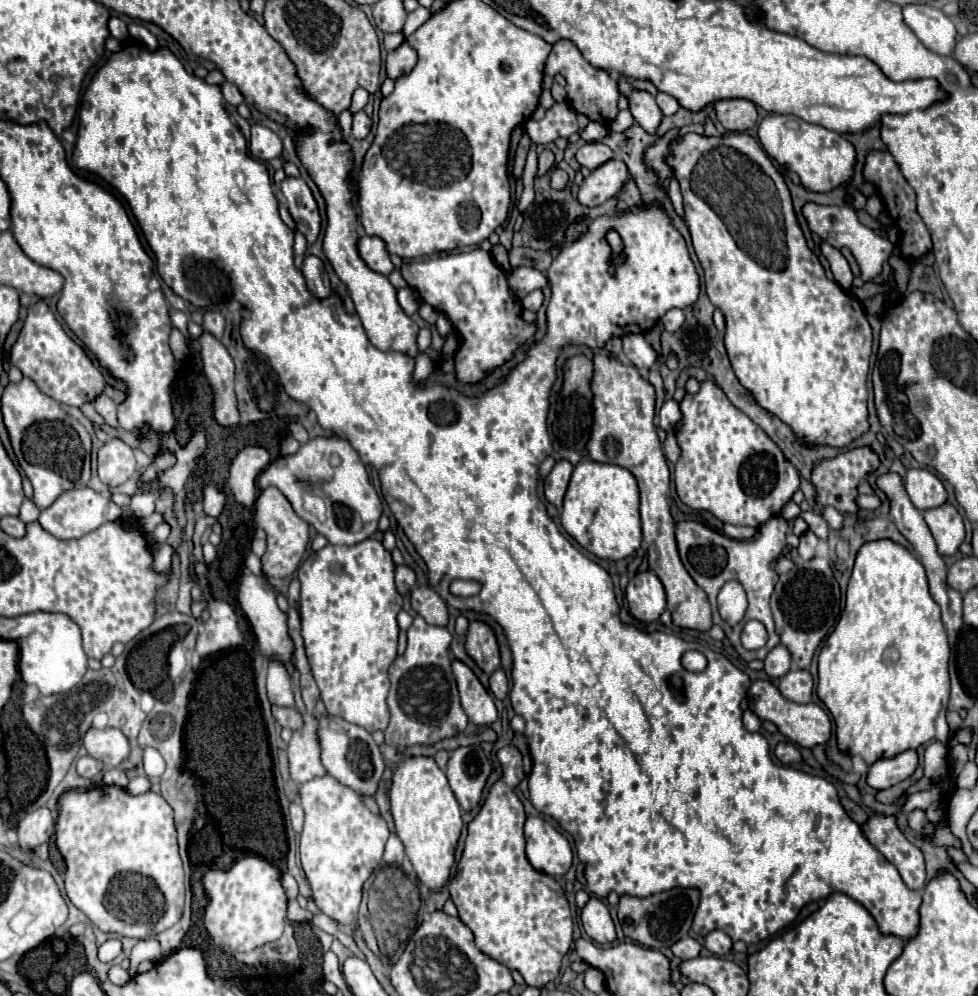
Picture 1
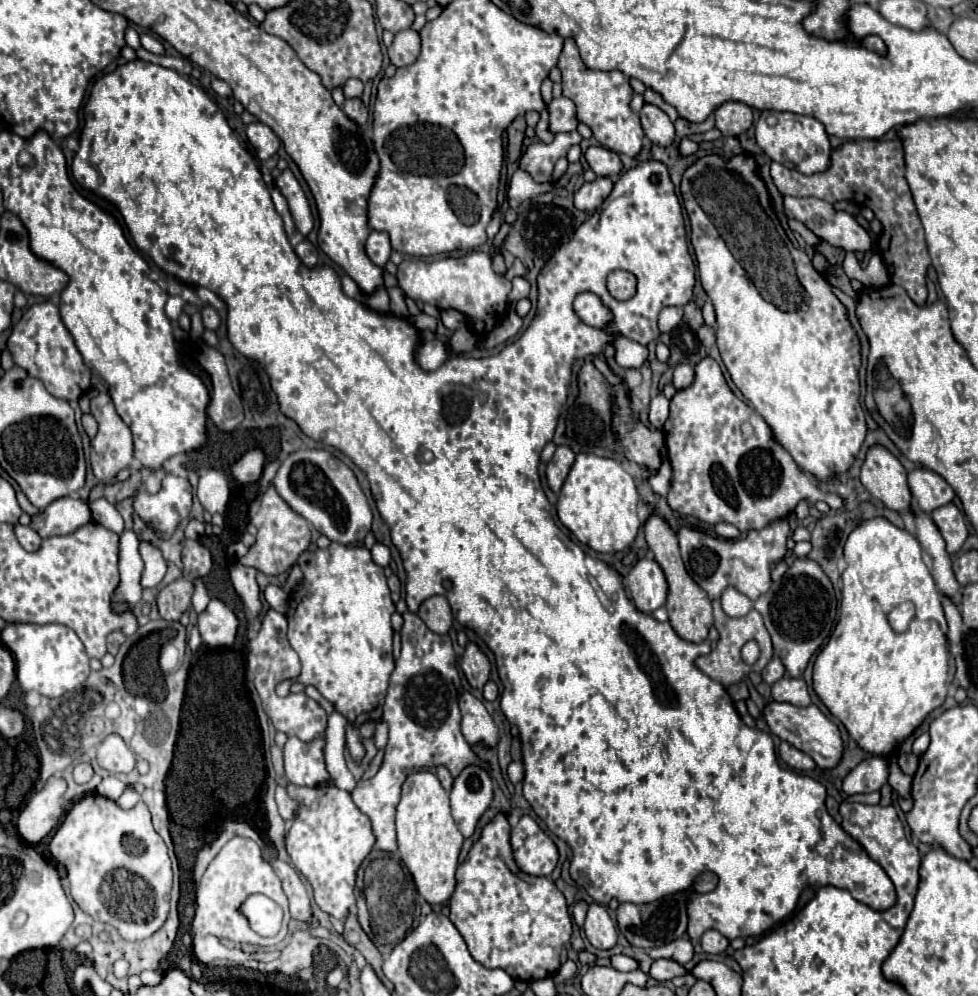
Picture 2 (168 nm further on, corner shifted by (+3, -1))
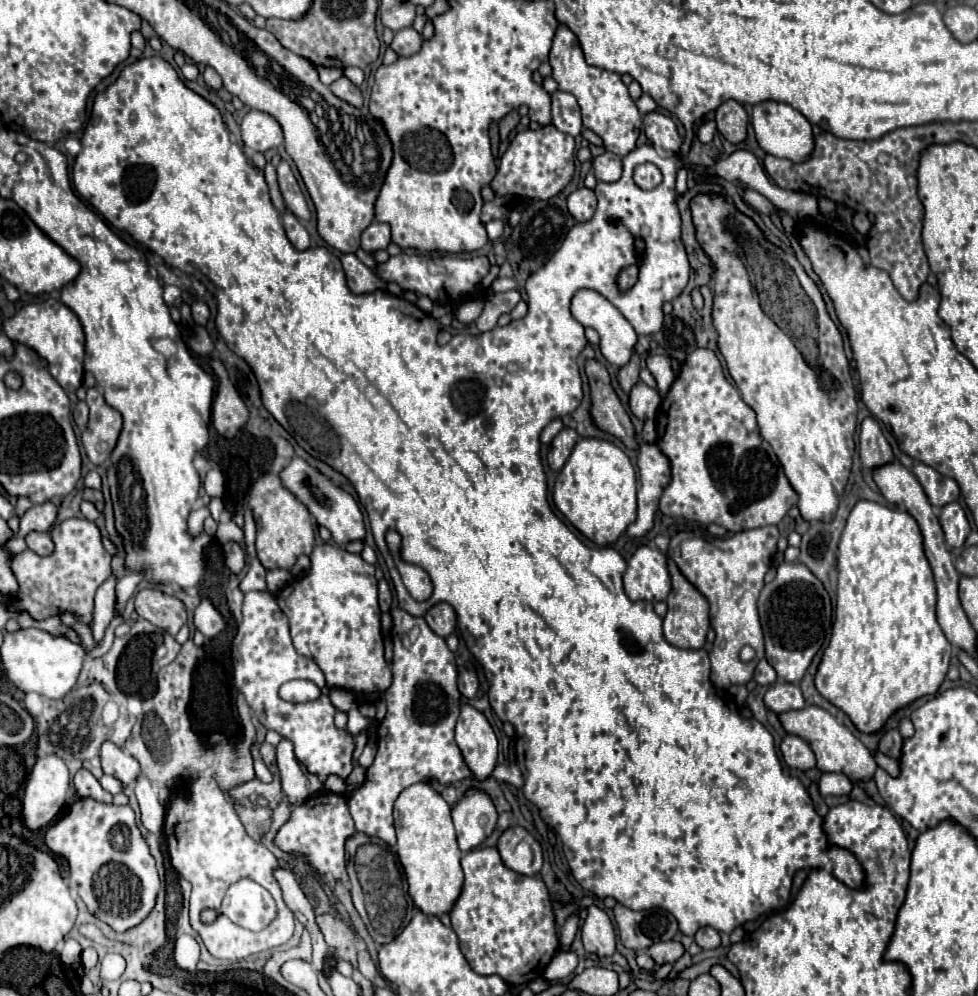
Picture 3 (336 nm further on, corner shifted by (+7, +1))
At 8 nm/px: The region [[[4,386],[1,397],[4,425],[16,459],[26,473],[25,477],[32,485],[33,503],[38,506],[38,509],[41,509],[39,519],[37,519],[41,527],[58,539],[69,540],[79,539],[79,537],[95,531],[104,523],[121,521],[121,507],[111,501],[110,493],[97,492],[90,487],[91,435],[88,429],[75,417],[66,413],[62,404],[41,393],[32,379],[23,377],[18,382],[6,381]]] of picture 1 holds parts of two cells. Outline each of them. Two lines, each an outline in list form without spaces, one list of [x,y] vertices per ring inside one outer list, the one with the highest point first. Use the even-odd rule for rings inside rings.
[[[28,377],[4,383],[2,415],[16,459],[33,488],[33,503],[46,509],[59,495],[89,486],[91,480],[91,435],[83,424],[69,415],[62,404],[40,392]]]
[[[89,485],[81,489],[72,489],[59,495],[58,499],[50,507],[41,510],[37,521],[45,531],[48,531],[54,537],[69,540],[79,539],[79,537],[95,531],[104,523],[121,521],[121,518],[121,507],[111,501],[110,493],[94,491]]]

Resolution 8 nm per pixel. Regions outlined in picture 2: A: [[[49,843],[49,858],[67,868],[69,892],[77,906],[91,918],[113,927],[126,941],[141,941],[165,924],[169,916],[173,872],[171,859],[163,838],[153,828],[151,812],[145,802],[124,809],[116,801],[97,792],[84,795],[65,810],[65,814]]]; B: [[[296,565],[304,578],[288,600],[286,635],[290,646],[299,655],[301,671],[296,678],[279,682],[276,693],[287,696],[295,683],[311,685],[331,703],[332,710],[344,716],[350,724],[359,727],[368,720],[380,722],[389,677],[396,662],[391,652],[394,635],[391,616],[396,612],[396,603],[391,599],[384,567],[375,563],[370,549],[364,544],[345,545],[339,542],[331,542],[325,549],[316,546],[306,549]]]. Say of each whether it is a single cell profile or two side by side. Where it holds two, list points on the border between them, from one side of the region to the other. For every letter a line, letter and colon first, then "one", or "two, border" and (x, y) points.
A: one
B: one

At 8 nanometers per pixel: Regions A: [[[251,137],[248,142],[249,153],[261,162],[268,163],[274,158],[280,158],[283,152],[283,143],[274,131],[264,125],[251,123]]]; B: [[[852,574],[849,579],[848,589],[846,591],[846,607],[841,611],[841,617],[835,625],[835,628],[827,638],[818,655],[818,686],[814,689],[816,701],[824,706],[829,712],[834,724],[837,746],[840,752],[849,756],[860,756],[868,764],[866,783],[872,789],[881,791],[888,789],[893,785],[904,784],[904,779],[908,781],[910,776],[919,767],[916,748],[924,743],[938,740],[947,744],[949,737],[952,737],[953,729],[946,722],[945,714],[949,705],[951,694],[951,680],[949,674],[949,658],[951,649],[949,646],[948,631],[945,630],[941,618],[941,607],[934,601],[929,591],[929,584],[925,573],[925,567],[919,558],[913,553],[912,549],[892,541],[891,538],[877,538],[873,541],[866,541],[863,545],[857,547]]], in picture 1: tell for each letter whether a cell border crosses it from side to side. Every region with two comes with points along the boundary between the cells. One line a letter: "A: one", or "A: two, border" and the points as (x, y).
A: one
B: two, border (914, 750), (908, 748), (891, 757), (880, 757), (868, 765)

